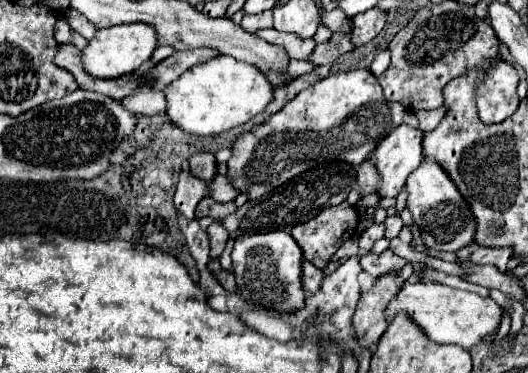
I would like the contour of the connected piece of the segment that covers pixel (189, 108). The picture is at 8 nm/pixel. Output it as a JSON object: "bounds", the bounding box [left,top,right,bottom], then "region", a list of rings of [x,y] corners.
{"bounds":[165,54,273,136],"region":[[[221,54],[187,70],[181,78],[167,86],[165,96],[167,114],[181,130],[197,136],[215,136],[261,114],[273,98],[273,86],[255,66]]]}

